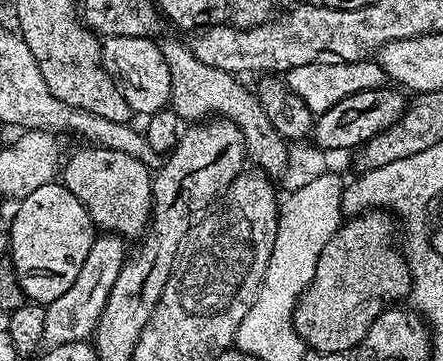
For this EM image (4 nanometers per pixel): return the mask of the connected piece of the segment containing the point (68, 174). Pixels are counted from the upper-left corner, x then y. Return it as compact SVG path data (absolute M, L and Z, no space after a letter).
M100 147L79 149L61 165L61 183L89 211L91 221L104 233L115 233L124 239L142 238L151 219L152 170L133 155Z

